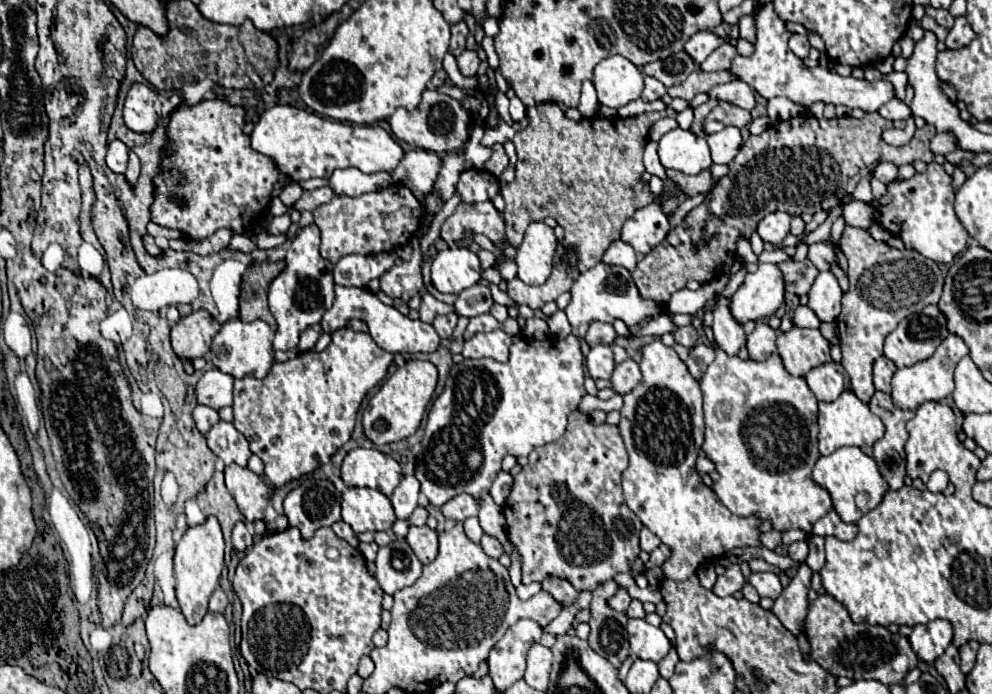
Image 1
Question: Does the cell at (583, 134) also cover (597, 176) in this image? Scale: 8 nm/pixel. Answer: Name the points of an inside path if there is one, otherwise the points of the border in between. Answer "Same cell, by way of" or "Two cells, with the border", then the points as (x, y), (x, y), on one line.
Same cell, by way of (580, 155)

